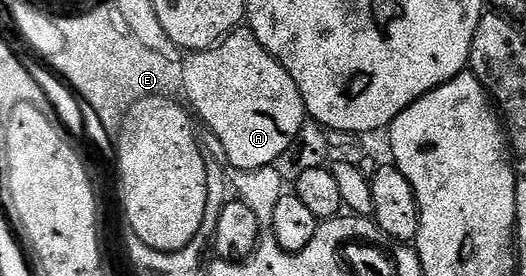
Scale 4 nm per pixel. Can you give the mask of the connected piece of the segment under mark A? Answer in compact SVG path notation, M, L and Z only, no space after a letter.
M237 28L223 42L187 57L183 59L184 96L207 133L220 141L227 165L234 170L275 166L306 121L304 101L286 68L247 28Z

